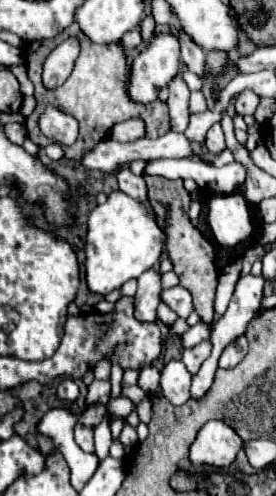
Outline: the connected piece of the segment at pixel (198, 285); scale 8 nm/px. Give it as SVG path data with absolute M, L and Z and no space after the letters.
M143 175L145 183L147 183L147 191L149 191L149 205L153 209L153 213L157 215L157 223L159 227L165 231L167 235L167 251L169 257L173 261L173 271L179 275L181 279L181 287L189 289L193 295L193 305L195 311L199 313L201 321L211 323L215 319L213 313L213 299L215 299L215 287L217 287L217 269L215 269L215 253L211 243L201 235L199 229L195 229L189 221L189 203L191 197L183 187L183 181L171 181L171 179L161 179L155 175Z

